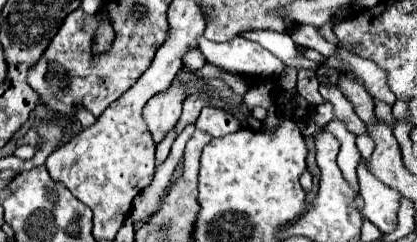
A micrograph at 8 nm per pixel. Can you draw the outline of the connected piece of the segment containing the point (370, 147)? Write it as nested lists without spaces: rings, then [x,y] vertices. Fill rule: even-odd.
[[[365,134],[365,136],[357,138],[357,148],[359,148],[361,158],[369,158],[373,154],[373,150],[375,150],[375,142],[371,140],[369,134]]]

